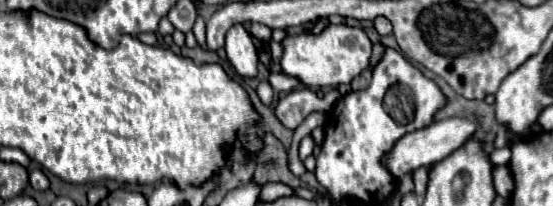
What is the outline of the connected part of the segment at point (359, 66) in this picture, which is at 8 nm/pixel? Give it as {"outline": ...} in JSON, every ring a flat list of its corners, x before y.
{"outline":[[329,24,319,34,299,32,295,36,283,38,283,56,279,64,285,76,299,78,303,86,311,88,311,86,349,84,369,66,369,58,371,58,371,40,363,32,363,28]]}

